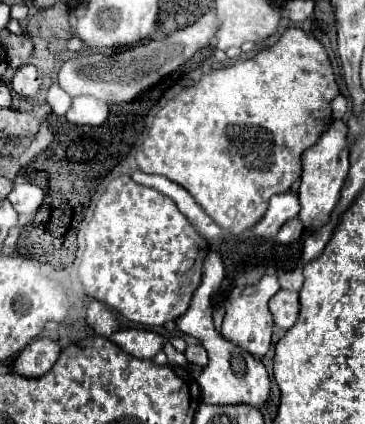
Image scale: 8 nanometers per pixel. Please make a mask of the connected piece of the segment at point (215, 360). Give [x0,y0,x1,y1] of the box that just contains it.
[177,253,269,407]

